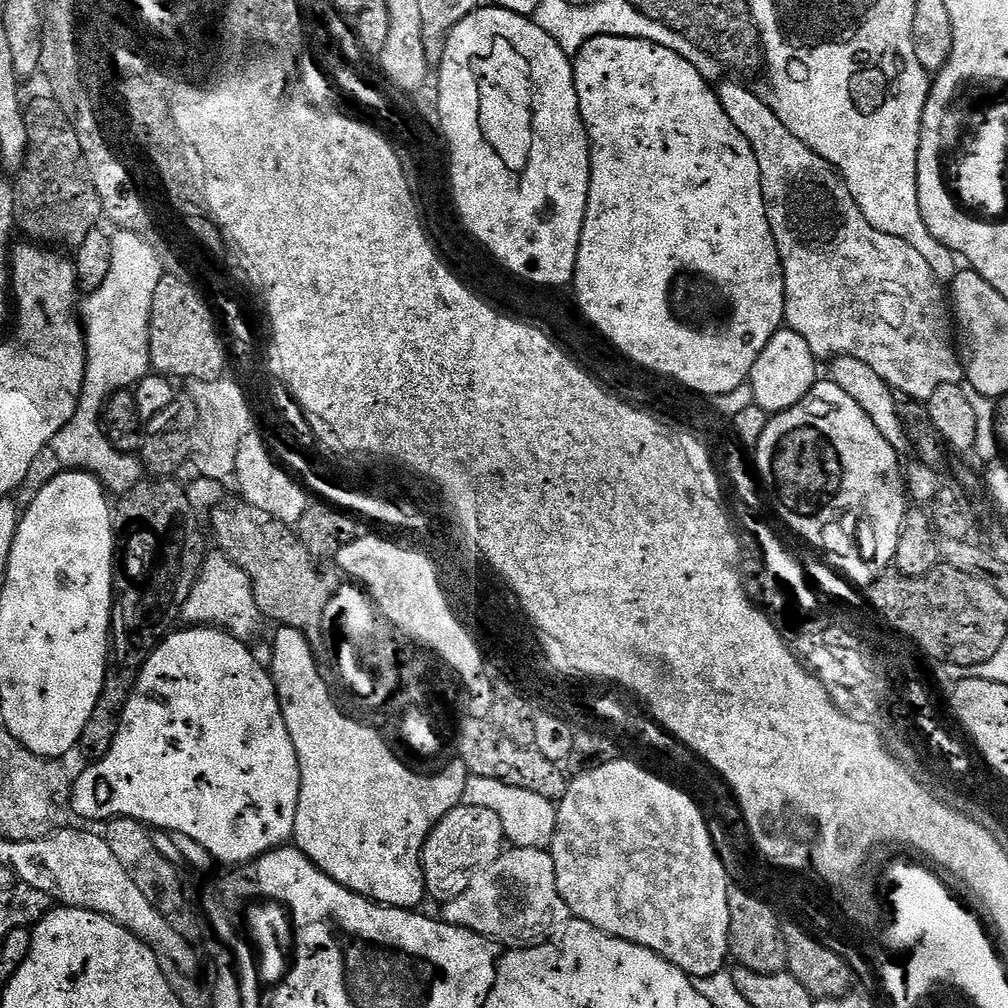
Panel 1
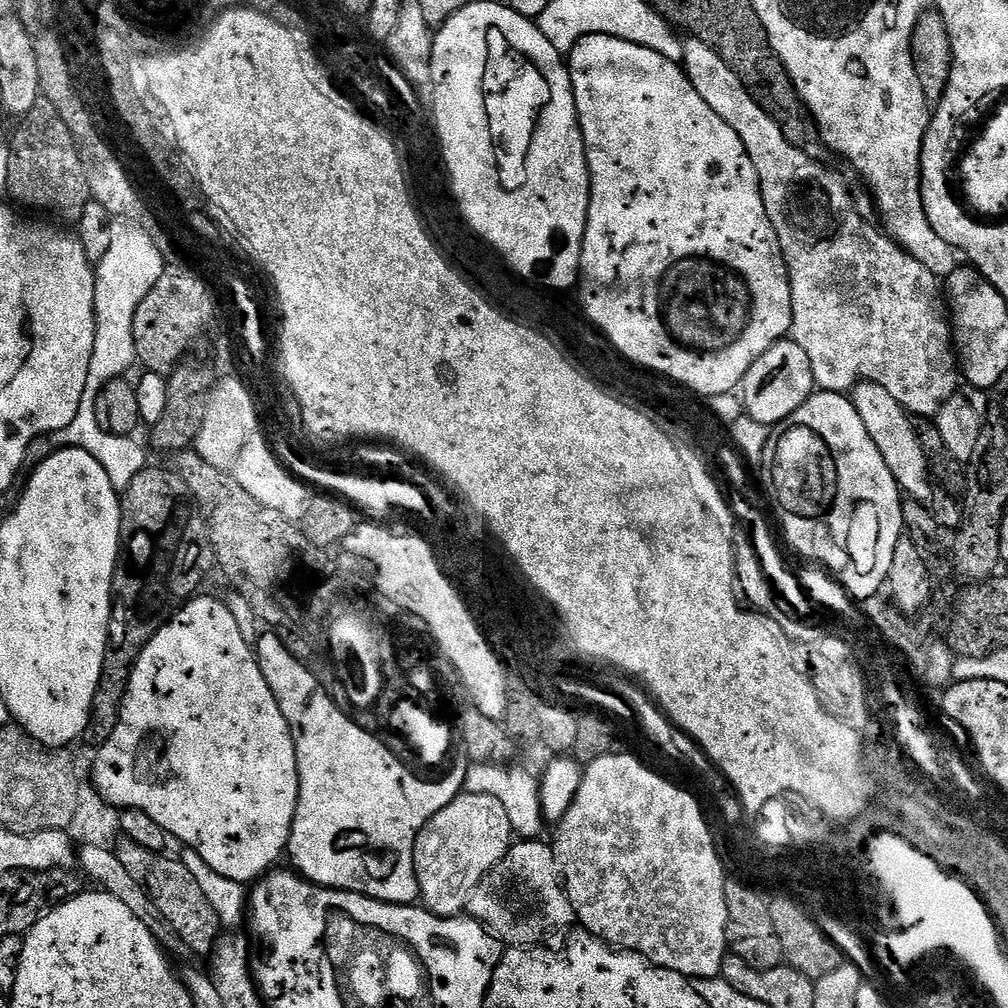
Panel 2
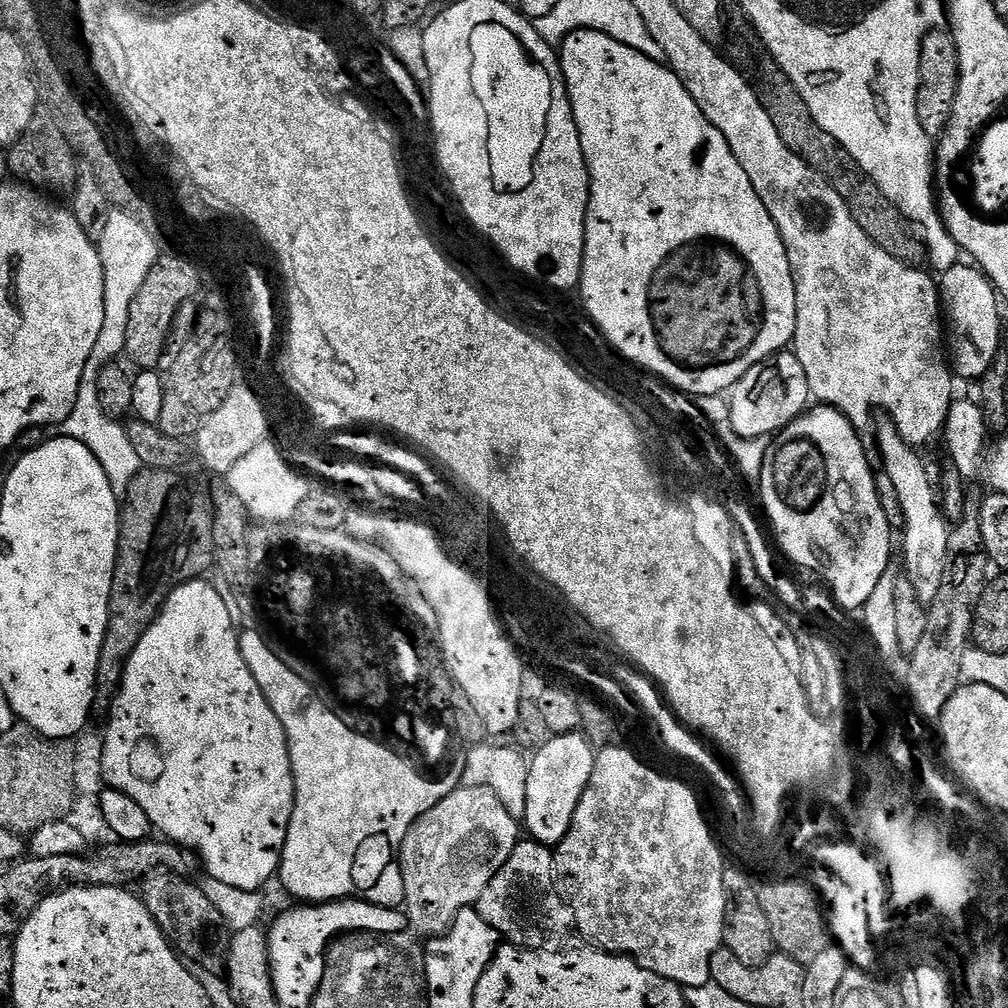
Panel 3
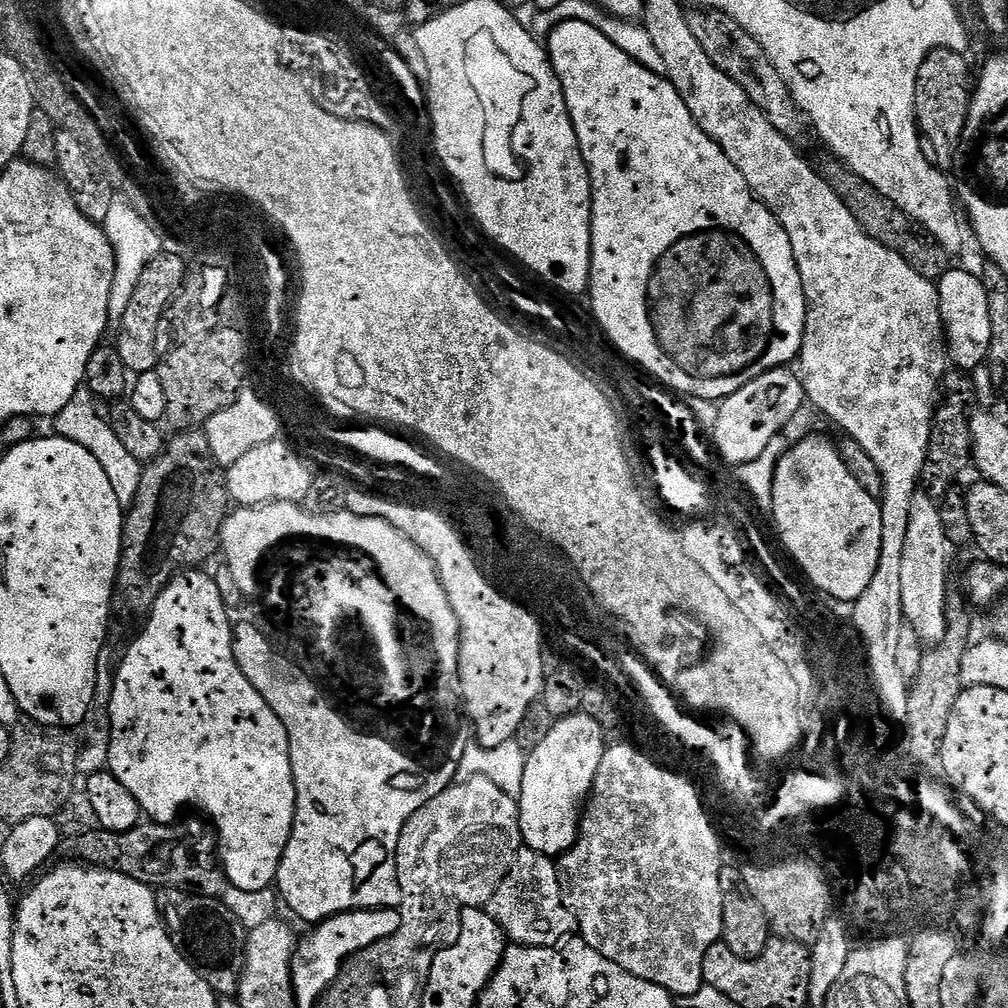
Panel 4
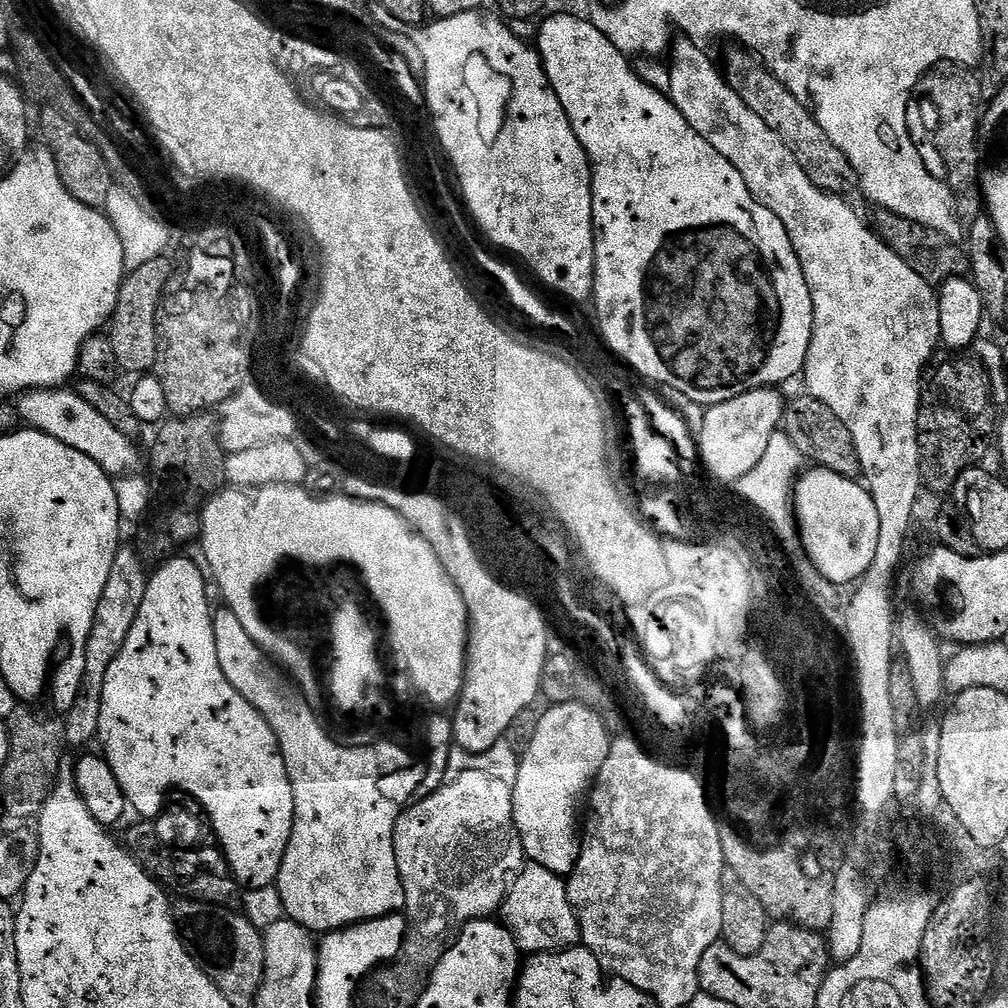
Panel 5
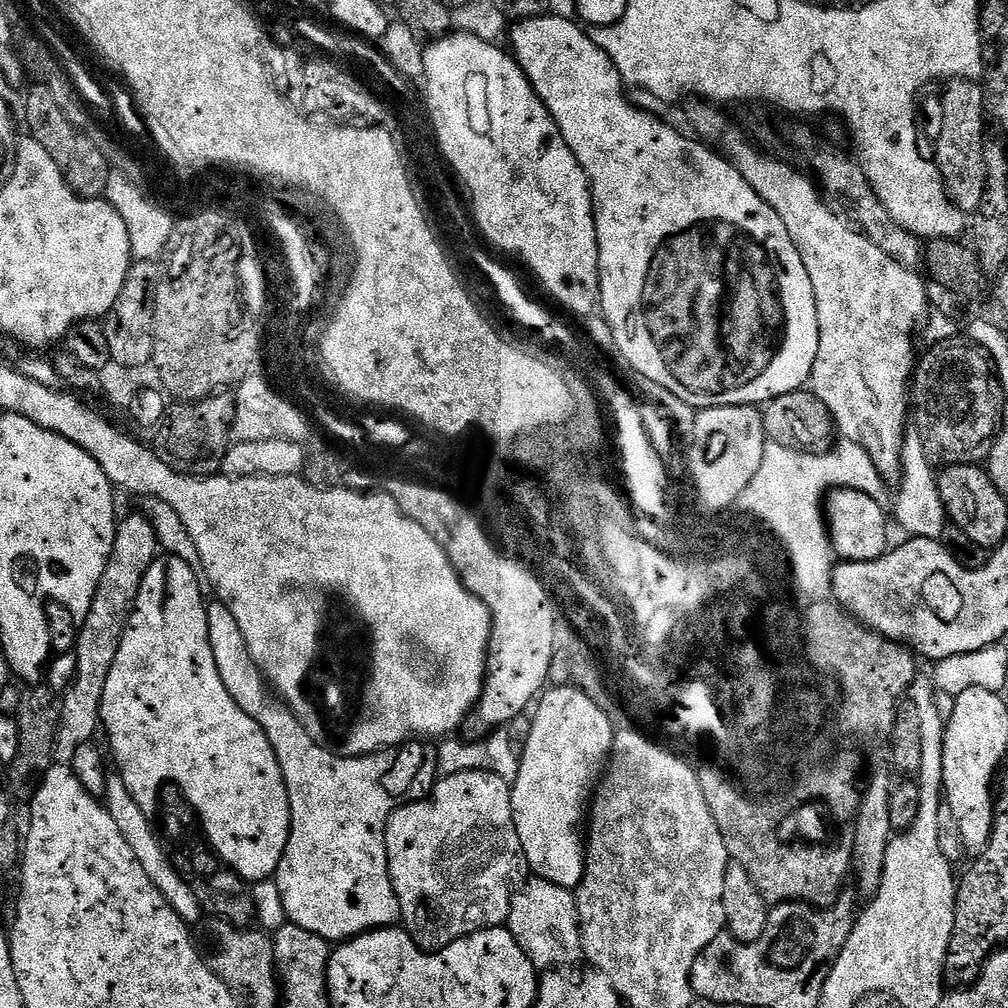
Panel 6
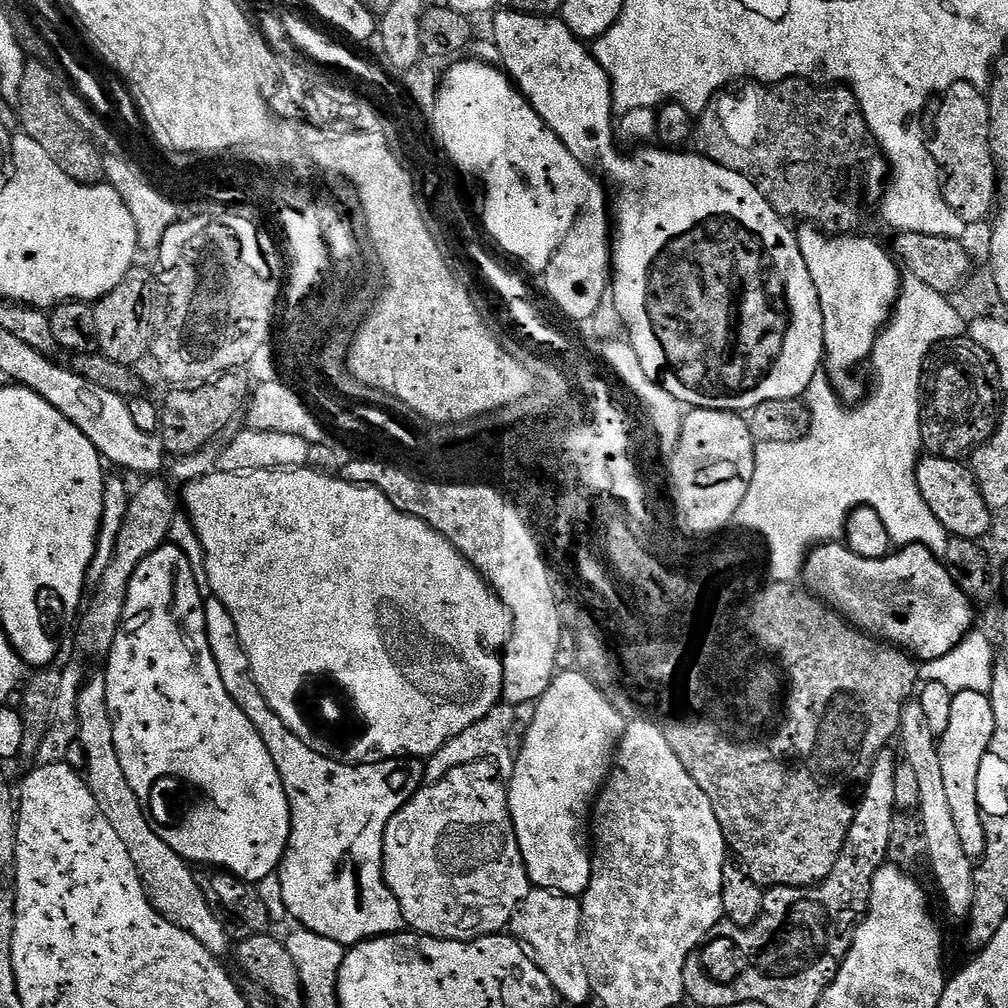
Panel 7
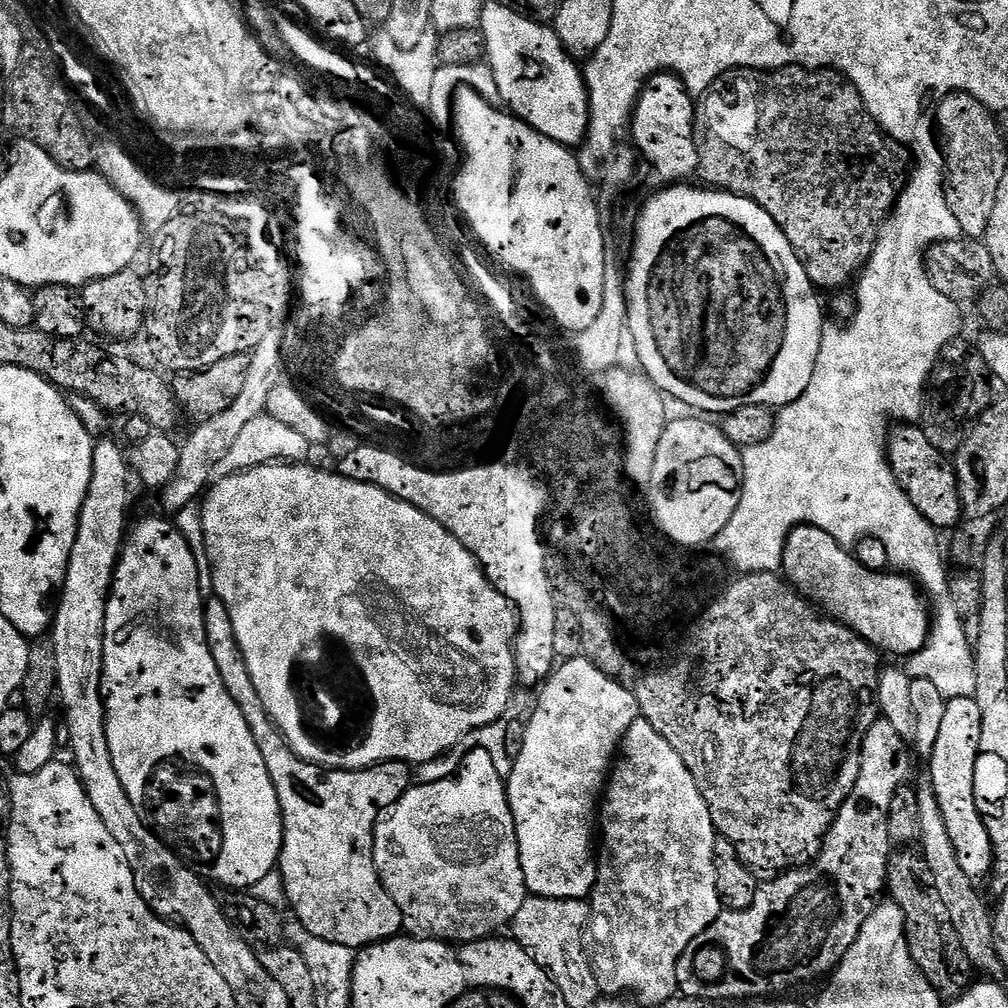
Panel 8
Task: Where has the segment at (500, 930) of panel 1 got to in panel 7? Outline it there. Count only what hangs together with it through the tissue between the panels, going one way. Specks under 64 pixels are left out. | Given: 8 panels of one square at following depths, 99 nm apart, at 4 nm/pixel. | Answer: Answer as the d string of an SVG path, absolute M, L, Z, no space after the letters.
M544 888L529 891L528 897L516 907L510 932L528 949L528 956L550 978L557 997L568 1004L584 1004L593 999L590 978L586 974L584 949L580 946L580 900L561 896Z

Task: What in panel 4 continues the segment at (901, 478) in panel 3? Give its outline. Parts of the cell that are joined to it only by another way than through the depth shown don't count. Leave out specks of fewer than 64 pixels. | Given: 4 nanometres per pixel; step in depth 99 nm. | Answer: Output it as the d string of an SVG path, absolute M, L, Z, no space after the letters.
M920 490L910 502L910 526L906 529L906 547L902 554L902 610L907 627L913 628L921 642L935 646L946 634L948 605L948 551L940 517L940 504Z

